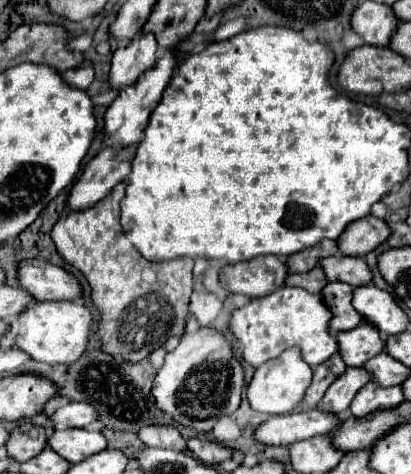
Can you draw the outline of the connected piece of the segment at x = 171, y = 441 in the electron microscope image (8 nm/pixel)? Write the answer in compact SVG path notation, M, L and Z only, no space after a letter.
M150 424L140 430L140 440L152 448L170 448L170 450L186 450L186 440L178 432L176 426L168 424Z

